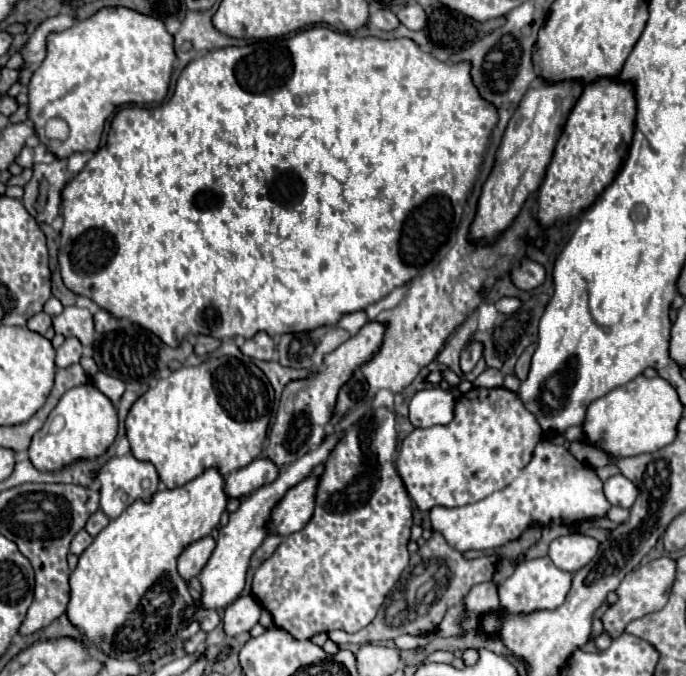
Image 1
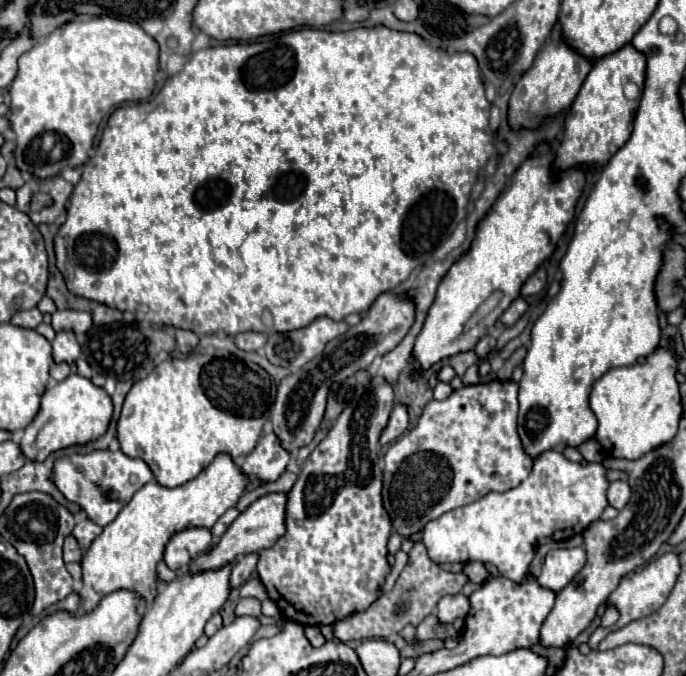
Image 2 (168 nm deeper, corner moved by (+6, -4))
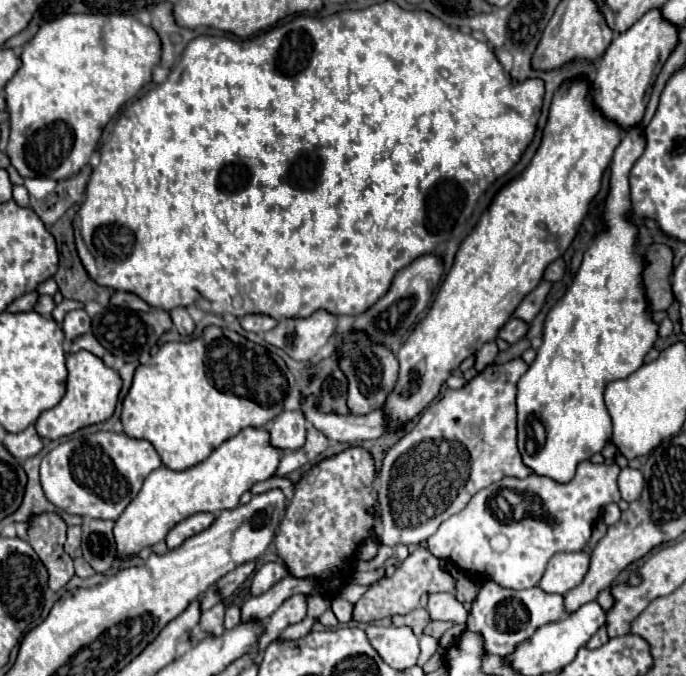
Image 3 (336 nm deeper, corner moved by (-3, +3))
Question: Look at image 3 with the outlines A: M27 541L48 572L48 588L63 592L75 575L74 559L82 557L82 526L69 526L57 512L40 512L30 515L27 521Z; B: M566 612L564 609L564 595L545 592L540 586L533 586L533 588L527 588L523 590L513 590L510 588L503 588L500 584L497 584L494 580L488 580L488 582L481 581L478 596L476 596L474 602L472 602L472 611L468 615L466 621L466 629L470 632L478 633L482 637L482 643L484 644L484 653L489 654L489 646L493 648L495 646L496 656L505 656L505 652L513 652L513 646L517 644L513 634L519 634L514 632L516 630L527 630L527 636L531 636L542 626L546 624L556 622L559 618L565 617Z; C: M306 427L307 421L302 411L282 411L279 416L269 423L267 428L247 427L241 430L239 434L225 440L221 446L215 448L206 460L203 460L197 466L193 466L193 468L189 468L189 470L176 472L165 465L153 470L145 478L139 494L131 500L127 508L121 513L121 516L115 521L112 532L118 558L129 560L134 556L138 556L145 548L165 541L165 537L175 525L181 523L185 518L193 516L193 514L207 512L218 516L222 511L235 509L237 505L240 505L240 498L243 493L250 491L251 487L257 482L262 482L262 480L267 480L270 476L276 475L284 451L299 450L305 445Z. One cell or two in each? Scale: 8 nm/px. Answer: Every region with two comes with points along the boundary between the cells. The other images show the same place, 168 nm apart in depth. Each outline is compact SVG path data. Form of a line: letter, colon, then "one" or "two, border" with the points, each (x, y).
A: two, border (68, 527), (63, 548), (73, 559)
B: one
C: two, border (267, 428), (269, 442), (274, 447), (278, 447), (283, 451)

